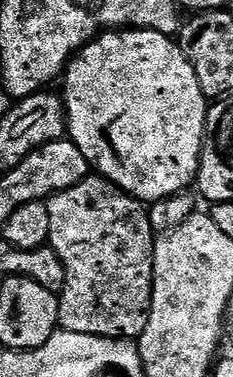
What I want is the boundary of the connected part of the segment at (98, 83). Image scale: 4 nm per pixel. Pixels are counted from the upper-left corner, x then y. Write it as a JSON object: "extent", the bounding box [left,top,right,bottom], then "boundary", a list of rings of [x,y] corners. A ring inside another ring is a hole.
{"extent":[63,29,207,203],"boundary":[[[126,29],[124,31],[106,31],[93,38],[88,45],[82,47],[73,60],[65,67],[63,82],[65,81],[65,123],[67,137],[83,151],[90,166],[100,176],[118,185],[124,193],[129,193],[142,203],[152,203],[170,197],[176,193],[186,192],[197,180],[197,168],[201,162],[201,140],[205,134],[205,114],[207,112],[207,98],[199,87],[199,79],[195,79],[195,67],[187,63],[187,55],[174,38],[163,35],[154,29]]]}

